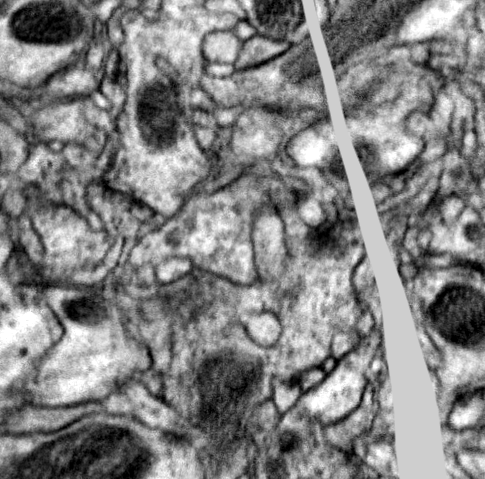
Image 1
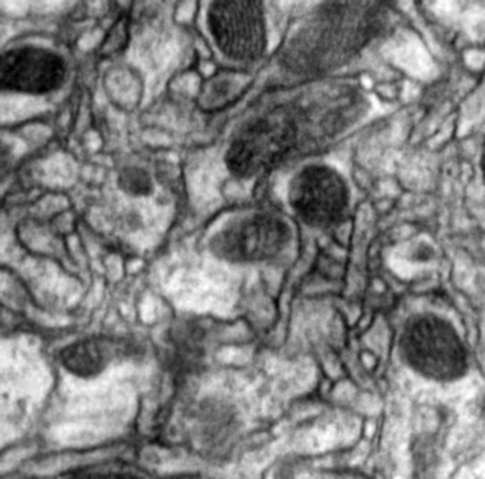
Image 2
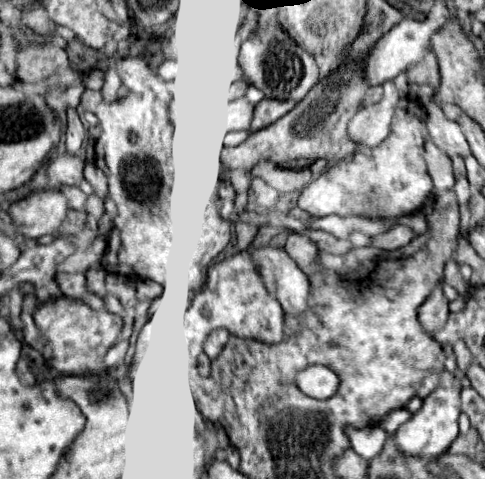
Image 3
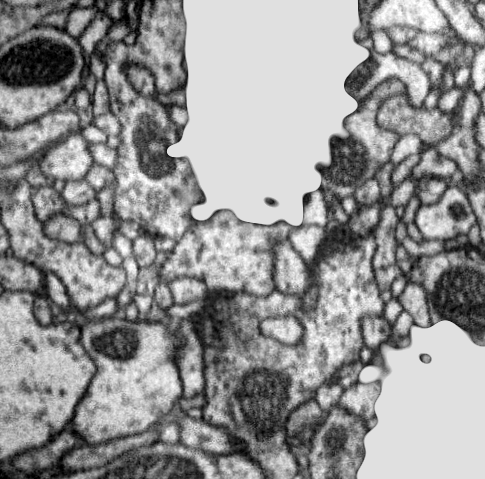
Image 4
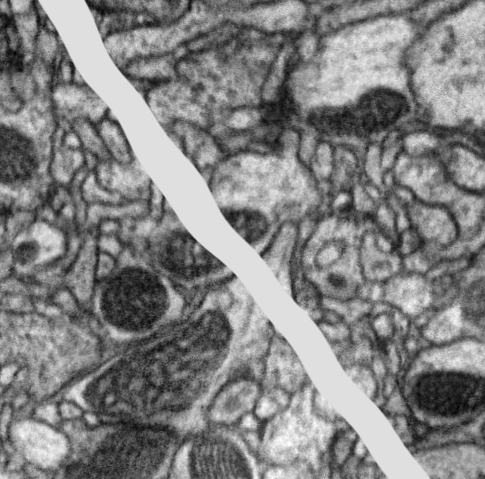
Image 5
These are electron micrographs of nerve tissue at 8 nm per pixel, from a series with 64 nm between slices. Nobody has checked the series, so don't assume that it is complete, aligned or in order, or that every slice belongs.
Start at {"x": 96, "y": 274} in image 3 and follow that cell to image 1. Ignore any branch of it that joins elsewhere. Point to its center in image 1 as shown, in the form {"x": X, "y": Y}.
{"x": 101, "y": 204}

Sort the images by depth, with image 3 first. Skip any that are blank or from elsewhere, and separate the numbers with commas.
3, 1, 4, 2, 5

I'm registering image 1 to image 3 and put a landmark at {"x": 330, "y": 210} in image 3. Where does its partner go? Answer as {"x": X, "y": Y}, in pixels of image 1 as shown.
{"x": 313, "y": 161}

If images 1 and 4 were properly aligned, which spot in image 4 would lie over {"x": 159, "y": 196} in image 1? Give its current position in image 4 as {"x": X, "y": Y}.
{"x": 166, "y": 219}

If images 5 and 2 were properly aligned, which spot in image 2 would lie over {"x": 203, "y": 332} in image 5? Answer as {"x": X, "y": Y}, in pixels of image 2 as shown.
{"x": 253, "y": 158}

